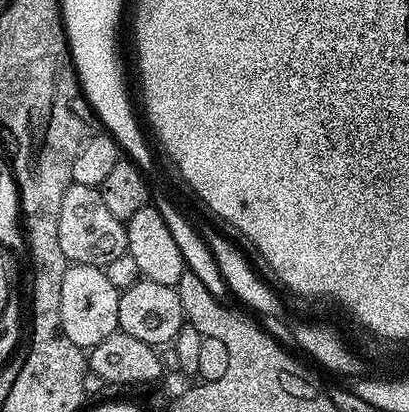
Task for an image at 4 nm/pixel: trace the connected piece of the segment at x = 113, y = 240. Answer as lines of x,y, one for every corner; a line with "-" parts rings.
71,183
68,191
64,191
64,203
60,203
60,248
67,262
76,265
105,267
127,254
125,224
108,211
95,186

